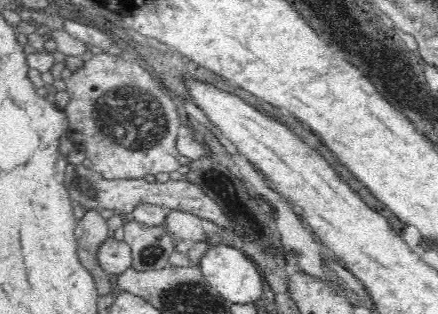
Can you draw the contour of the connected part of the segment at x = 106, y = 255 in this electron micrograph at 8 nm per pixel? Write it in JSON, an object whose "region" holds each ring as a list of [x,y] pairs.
{"region":[[[107,237],[98,242],[98,248],[93,255],[96,265],[106,273],[120,275],[131,267],[131,246],[115,237]]]}

